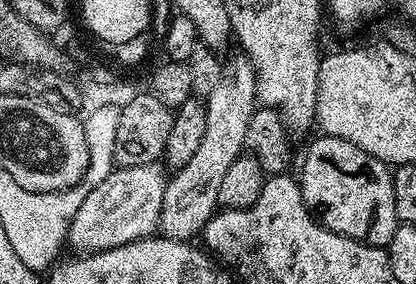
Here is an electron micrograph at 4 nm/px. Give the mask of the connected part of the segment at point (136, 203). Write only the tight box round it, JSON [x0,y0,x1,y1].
[67,165,168,253]

